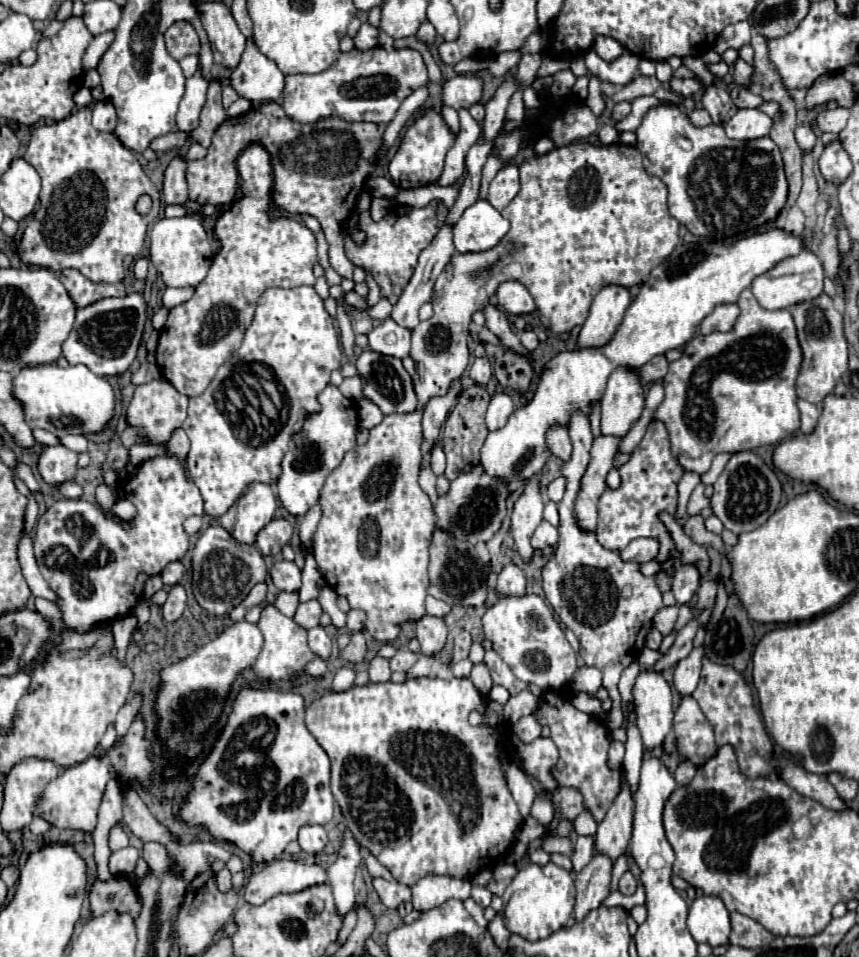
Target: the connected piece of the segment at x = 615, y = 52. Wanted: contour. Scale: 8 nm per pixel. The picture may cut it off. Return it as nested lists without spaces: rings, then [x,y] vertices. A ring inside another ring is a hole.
[[[597,36],[595,44],[593,44],[593,50],[595,50],[603,60],[607,60],[607,62],[619,58],[619,56],[625,52],[625,48],[623,48],[617,40],[607,38],[607,36]]]

